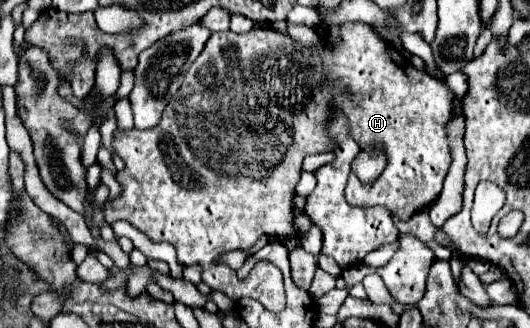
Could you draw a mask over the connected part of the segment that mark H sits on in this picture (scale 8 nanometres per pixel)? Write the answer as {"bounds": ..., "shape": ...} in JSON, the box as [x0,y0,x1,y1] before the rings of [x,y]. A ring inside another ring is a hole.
{"bounds":[103,22,453,308],"shape":[[[347,22],[341,24],[341,42],[339,44],[331,44],[331,50],[335,52],[335,56],[315,56],[315,52],[303,52],[303,48],[299,48],[299,44],[295,44],[295,40],[291,40],[289,36],[283,36],[275,30],[261,30],[261,28],[253,28],[247,34],[235,34],[231,30],[225,32],[213,32],[211,38],[207,40],[203,52],[197,56],[197,60],[191,64],[191,68],[185,74],[185,82],[181,84],[179,92],[173,96],[175,102],[169,102],[167,108],[163,110],[163,116],[159,120],[157,126],[149,128],[149,130],[115,130],[113,134],[113,152],[119,154],[125,162],[125,168],[117,172],[117,182],[121,186],[121,194],[115,200],[107,200],[103,204],[103,214],[107,224],[113,224],[117,220],[127,220],[131,222],[135,228],[139,228],[141,232],[145,232],[153,242],[169,242],[175,246],[177,250],[177,262],[181,266],[201,266],[201,278],[207,286],[211,286],[213,290],[221,290],[223,294],[227,294],[231,300],[241,300],[241,298],[253,298],[259,300],[263,306],[277,306],[283,308],[285,306],[285,292],[283,292],[283,276],[281,271],[271,262],[262,260],[259,261],[251,270],[249,275],[239,280],[235,276],[235,270],[225,266],[221,262],[221,254],[227,254],[231,250],[237,248],[251,248],[263,234],[267,236],[277,236],[277,238],[285,238],[285,236],[295,236],[295,228],[293,228],[293,196],[295,196],[295,186],[299,182],[299,174],[301,174],[301,162],[307,154],[317,154],[317,152],[329,152],[333,148],[333,142],[327,134],[327,120],[331,114],[331,106],[339,106],[349,124],[351,124],[351,136],[353,140],[363,148],[363,150],[373,150],[373,148],[383,148],[383,152],[387,154],[389,162],[387,168],[383,170],[383,174],[379,176],[379,180],[375,184],[363,186],[360,180],[350,173],[347,185],[345,188],[345,198],[352,206],[371,207],[371,206],[385,206],[391,214],[399,216],[399,220],[409,220],[419,208],[427,206],[429,202],[433,202],[443,188],[443,180],[449,172],[449,164],[451,164],[451,146],[447,140],[447,130],[445,126],[449,124],[451,116],[453,116],[453,90],[425,74],[423,70],[413,68],[413,64],[403,62],[403,56],[387,42],[383,42],[379,38],[379,34],[375,34],[375,30],[363,22]]]}

